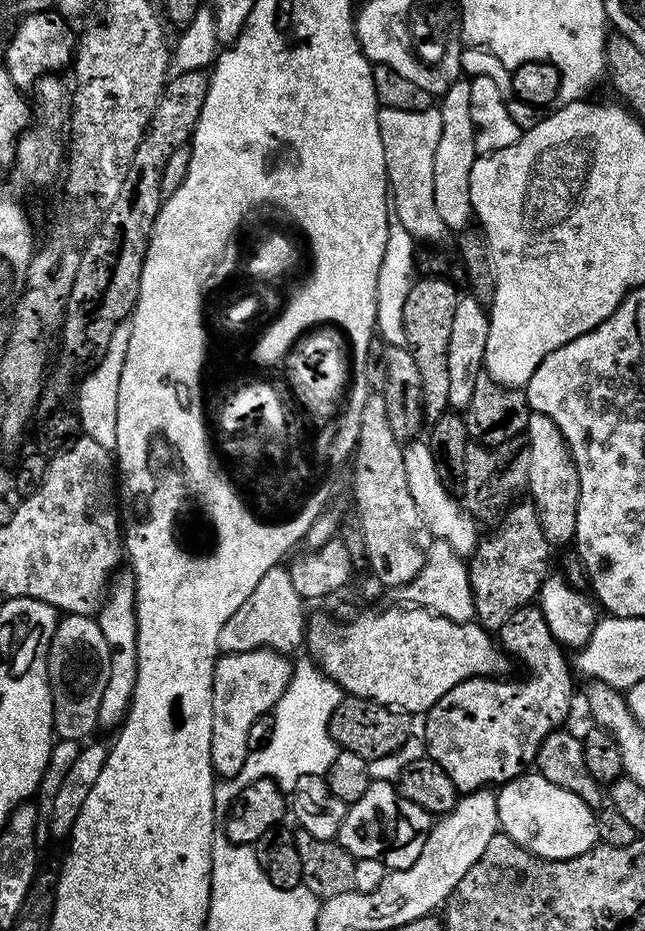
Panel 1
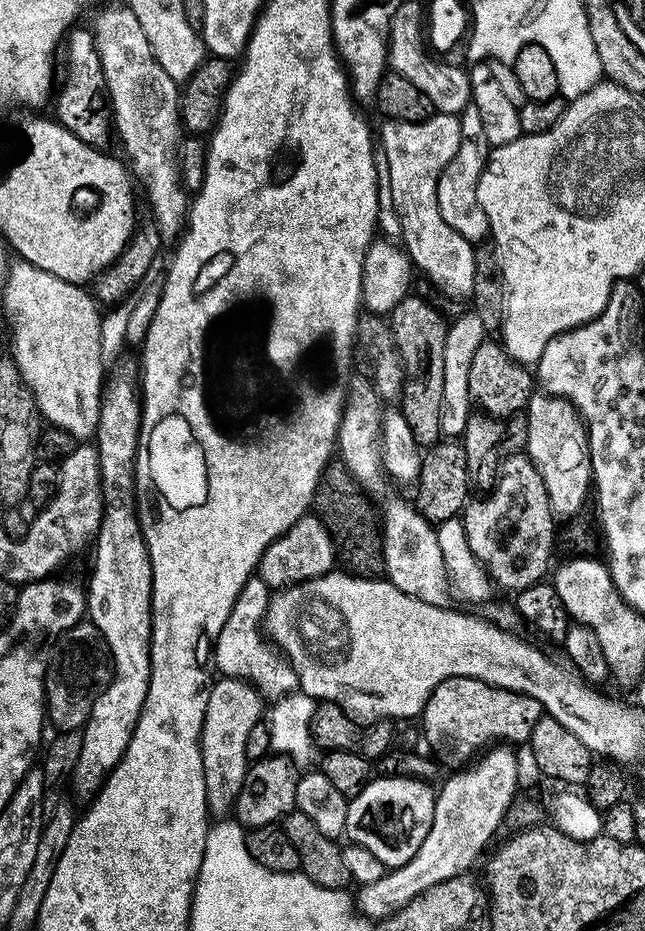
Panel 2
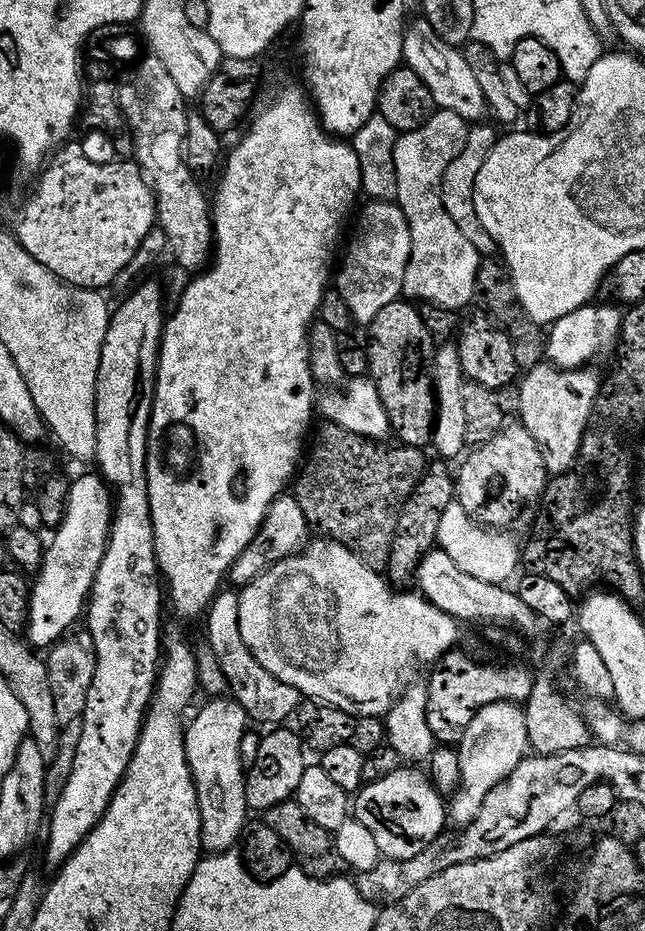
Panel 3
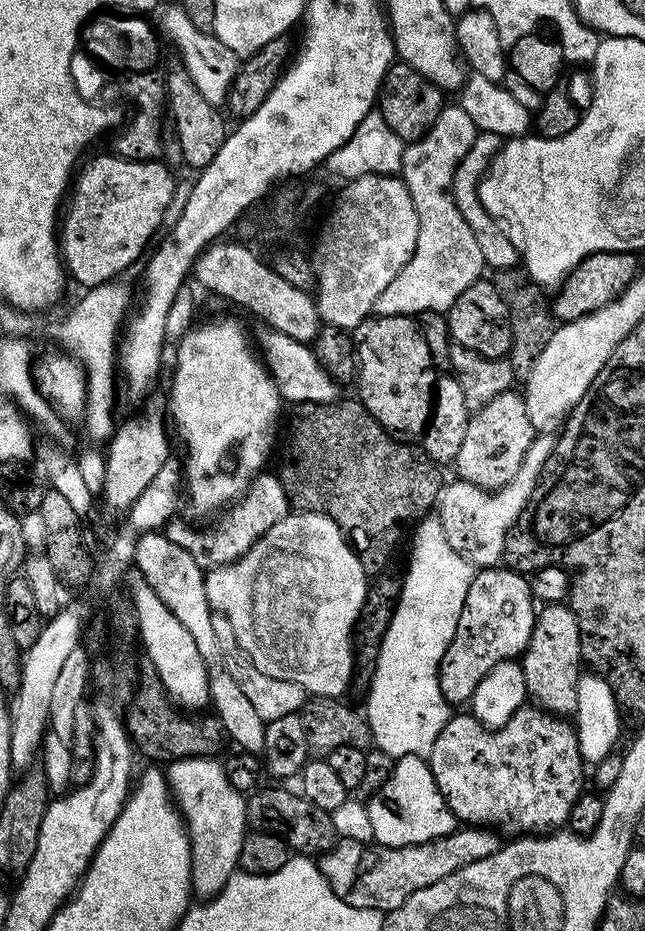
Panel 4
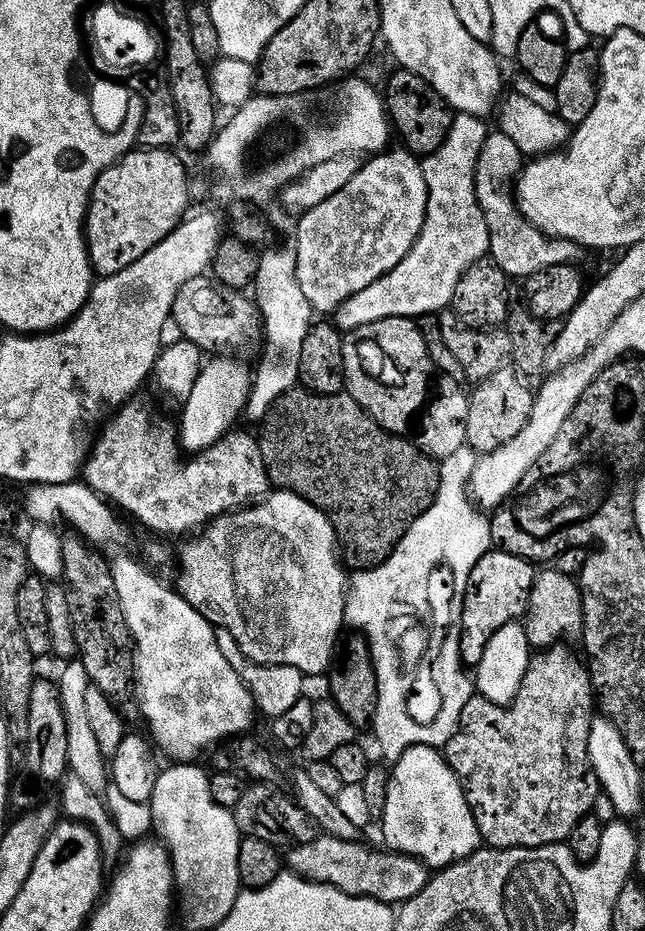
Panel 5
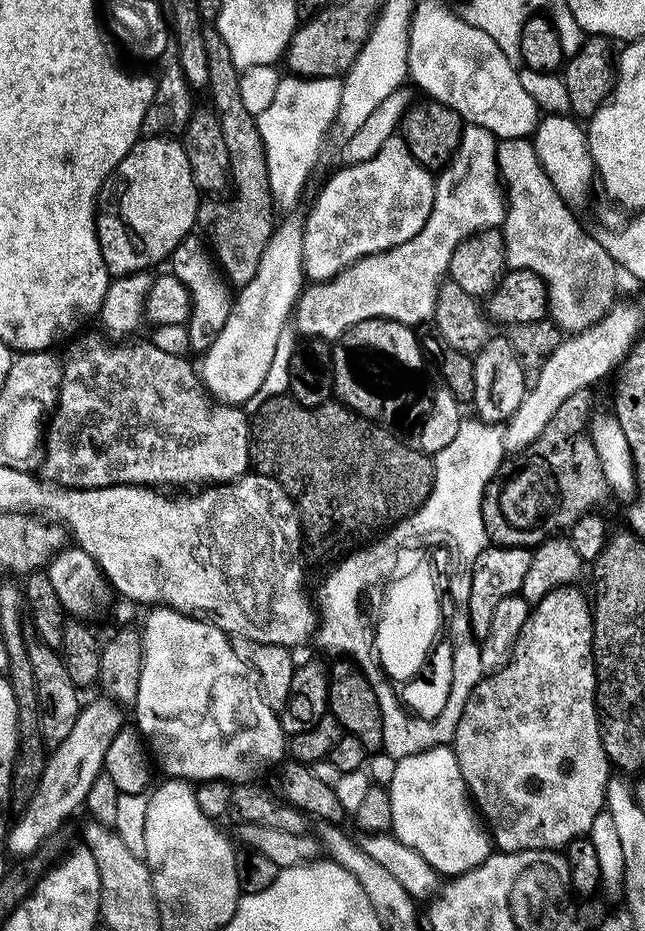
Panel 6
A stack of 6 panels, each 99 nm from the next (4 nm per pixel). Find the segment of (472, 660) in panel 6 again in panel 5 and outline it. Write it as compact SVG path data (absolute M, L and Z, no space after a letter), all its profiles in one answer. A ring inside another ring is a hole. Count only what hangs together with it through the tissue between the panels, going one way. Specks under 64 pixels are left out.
M424 630L426 632L426 640L442 646L440 651L440 688L444 694L444 702L446 702L446 710L444 714L440 714L440 722L432 724L430 728L420 728L420 724L410 724L410 710L408 710L408 700L400 698L398 692L394 690L394 682L382 682L382 700L378 700L376 713L372 719L371 731L376 731L376 744L380 747L380 752L385 756L383 759L388 762L394 762L398 759L406 749L410 746L418 746L425 744L434 749L448 743L448 739L458 730L460 715L462 714L462 706L466 706L466 702L474 694L474 684L464 671L465 665L460 658L460 652L457 647L452 648L446 646L444 640L434 634L432 630ZM388 759L388 760L387 760Z

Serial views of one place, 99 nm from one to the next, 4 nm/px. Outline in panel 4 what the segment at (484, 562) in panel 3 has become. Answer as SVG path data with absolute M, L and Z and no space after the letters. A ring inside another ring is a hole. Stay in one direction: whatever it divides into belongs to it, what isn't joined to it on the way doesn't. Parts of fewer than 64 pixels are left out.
M537 435L522 460L521 469L504 488L485 491L461 478L456 478L454 482L443 487L436 510L439 512L437 513L439 522L450 544L457 551L466 552L467 560L477 569L490 568L501 563L508 531L525 515L536 484L540 481L540 471L546 466L546 458L550 458L552 453L553 443L551 435ZM460 524L468 526L468 540L462 542Z

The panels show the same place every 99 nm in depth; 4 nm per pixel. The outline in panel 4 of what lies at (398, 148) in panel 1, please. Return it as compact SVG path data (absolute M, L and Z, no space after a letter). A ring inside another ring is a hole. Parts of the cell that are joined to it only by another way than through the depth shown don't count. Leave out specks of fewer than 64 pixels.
M452 102L440 111L427 134L405 147L399 175L410 190L410 198L420 216L418 242L398 278L378 294L375 315L415 317L422 311L447 313L458 294L481 279L483 272L480 271L486 268L482 250L478 250L474 230L466 226L466 218L462 218L462 210L458 210L452 197L454 170L458 170L458 162L466 158L466 150L474 146L477 131L470 114L466 114L459 103Z

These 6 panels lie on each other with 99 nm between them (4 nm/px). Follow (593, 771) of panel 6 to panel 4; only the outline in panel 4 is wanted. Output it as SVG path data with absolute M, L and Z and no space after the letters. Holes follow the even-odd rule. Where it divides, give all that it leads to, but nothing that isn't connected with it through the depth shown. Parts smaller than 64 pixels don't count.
M539 706L518 709L506 726L495 730L485 728L471 714L449 715L426 759L457 821L468 826L500 824L510 836L543 835L561 829L586 786L586 764L575 727Z

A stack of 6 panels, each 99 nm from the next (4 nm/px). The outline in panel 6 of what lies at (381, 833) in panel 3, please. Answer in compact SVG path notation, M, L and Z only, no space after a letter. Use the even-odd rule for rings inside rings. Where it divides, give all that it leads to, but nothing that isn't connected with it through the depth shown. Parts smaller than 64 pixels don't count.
M451 747L428 748L424 752L415 752L397 760L394 778L387 785L387 790L392 811L391 834L416 850L430 866L445 877L461 876L471 868L477 868L493 851L493 841L475 807L470 803L468 787L464 785L456 754Z

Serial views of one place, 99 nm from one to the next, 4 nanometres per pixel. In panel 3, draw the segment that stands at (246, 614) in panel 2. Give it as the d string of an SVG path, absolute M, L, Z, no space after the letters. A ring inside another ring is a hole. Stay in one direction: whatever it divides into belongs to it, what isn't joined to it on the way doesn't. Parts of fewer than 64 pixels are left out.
M221 590L213 596L206 610L206 617L208 616L207 643L217 656L218 664L225 674L228 682L227 691L231 699L237 700L243 706L249 721L256 723L257 720L260 724L268 724L264 726L283 725L287 721L284 719L291 712L293 715L299 709L302 697L298 690L294 690L294 686L286 686L286 682L274 678L274 674L270 674L270 670L266 670L266 666L262 666L258 658L250 654L246 642L242 642L242 634L238 628L239 601L239 595L235 591Z

